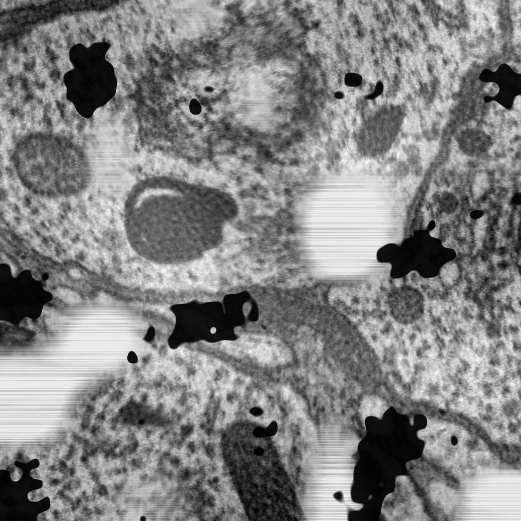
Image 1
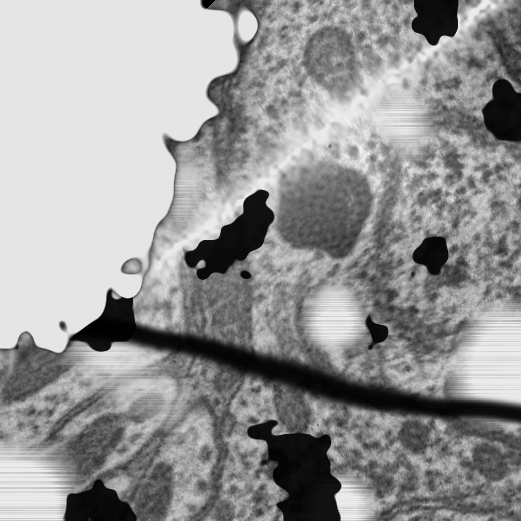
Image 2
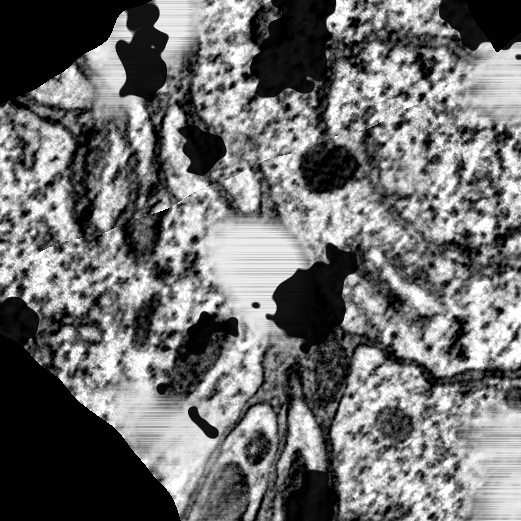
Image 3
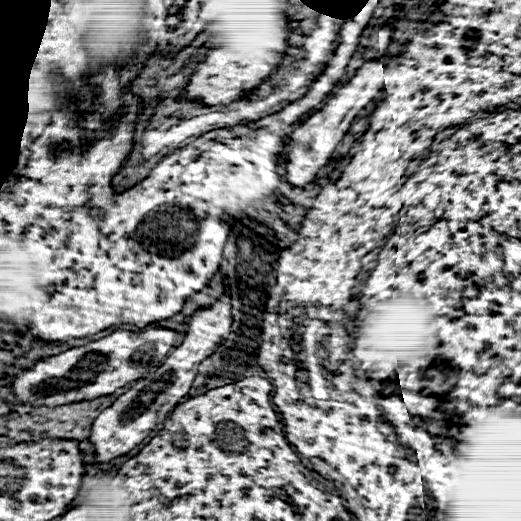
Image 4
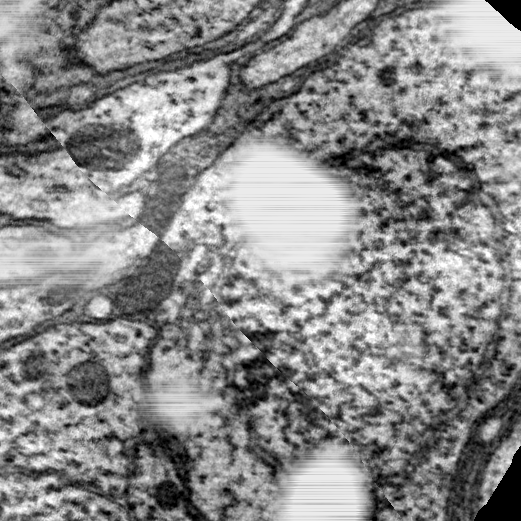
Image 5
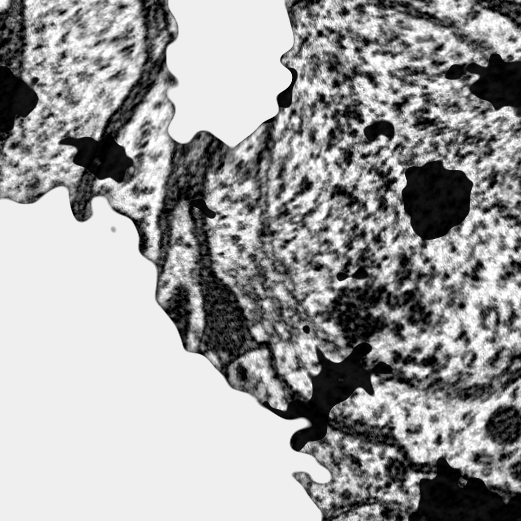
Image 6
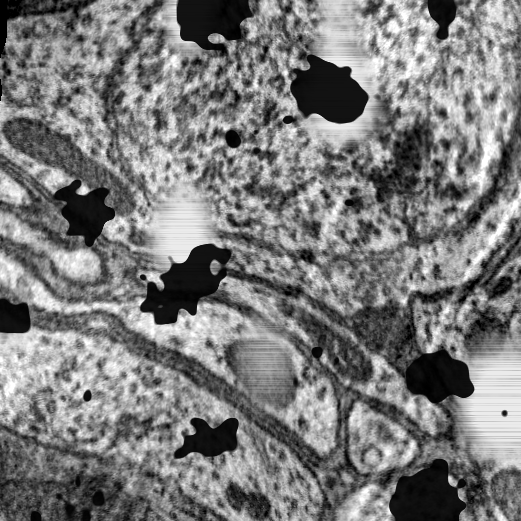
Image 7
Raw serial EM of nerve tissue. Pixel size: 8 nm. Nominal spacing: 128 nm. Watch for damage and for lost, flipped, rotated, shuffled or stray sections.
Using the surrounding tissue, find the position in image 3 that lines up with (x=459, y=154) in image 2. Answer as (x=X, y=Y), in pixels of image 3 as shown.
(x=405, y=92)

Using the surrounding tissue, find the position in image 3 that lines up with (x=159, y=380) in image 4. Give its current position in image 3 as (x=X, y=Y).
(x=293, y=440)

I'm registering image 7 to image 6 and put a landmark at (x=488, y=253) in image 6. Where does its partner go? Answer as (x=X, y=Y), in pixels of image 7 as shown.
(x=405, y=37)

